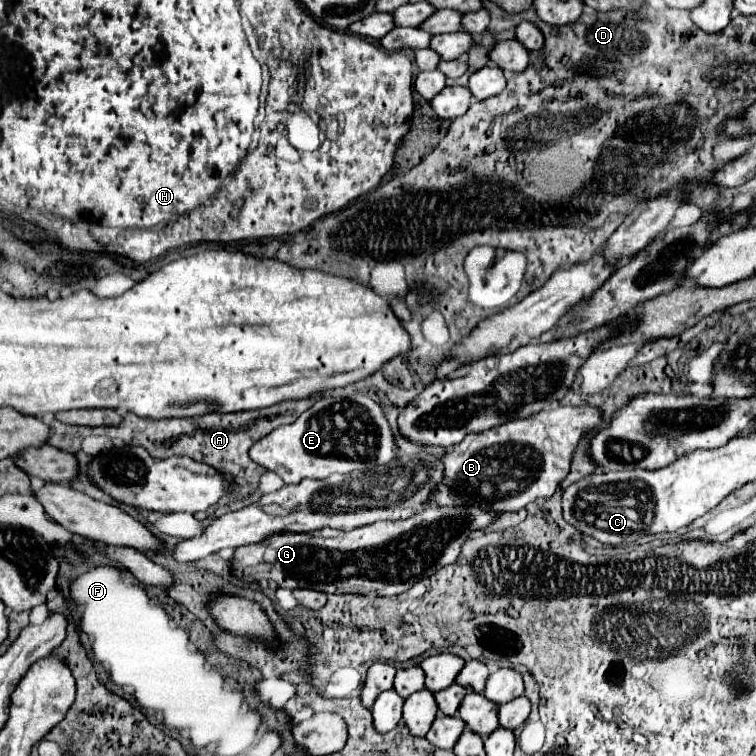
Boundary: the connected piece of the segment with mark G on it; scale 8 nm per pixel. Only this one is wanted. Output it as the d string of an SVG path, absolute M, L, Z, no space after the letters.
M430 506L398 522L374 522L342 532L322 528L314 532L274 534L254 546L236 548L234 574L248 582L274 580L280 588L312 588L326 594L376 594L396 596L418 580L454 564L468 534L492 524L500 514L478 506Z

